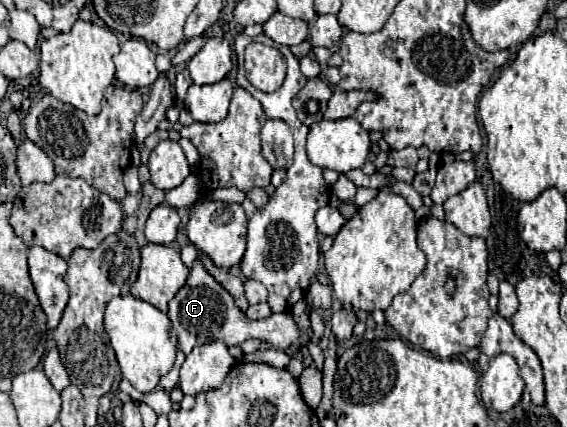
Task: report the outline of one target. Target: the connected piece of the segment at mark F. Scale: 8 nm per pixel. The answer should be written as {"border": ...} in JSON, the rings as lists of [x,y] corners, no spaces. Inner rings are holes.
{"border":[[[196,258],[194,266],[190,268],[190,276],[186,284],[170,300],[168,318],[172,320],[172,328],[178,336],[178,348],[184,354],[188,354],[194,344],[208,344],[214,340],[222,340],[226,342],[226,346],[240,346],[248,338],[258,338],[278,350],[286,350],[298,340],[298,328],[286,312],[272,314],[266,320],[250,320],[236,306],[234,298],[208,274],[208,270],[204,270],[204,264],[200,262],[200,258]]]}

